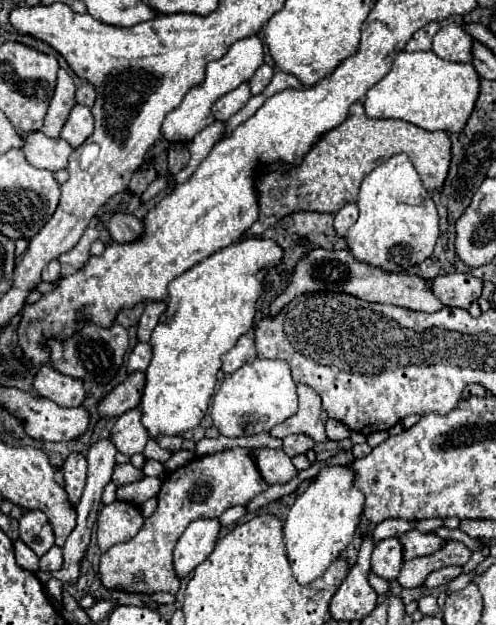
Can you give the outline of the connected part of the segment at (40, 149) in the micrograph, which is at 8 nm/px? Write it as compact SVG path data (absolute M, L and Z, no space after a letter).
M30 131L20 133L24 145L20 147L26 155L26 161L34 167L58 171L68 165L68 157L72 153L72 147L66 145L62 139L50 139L42 131Z

